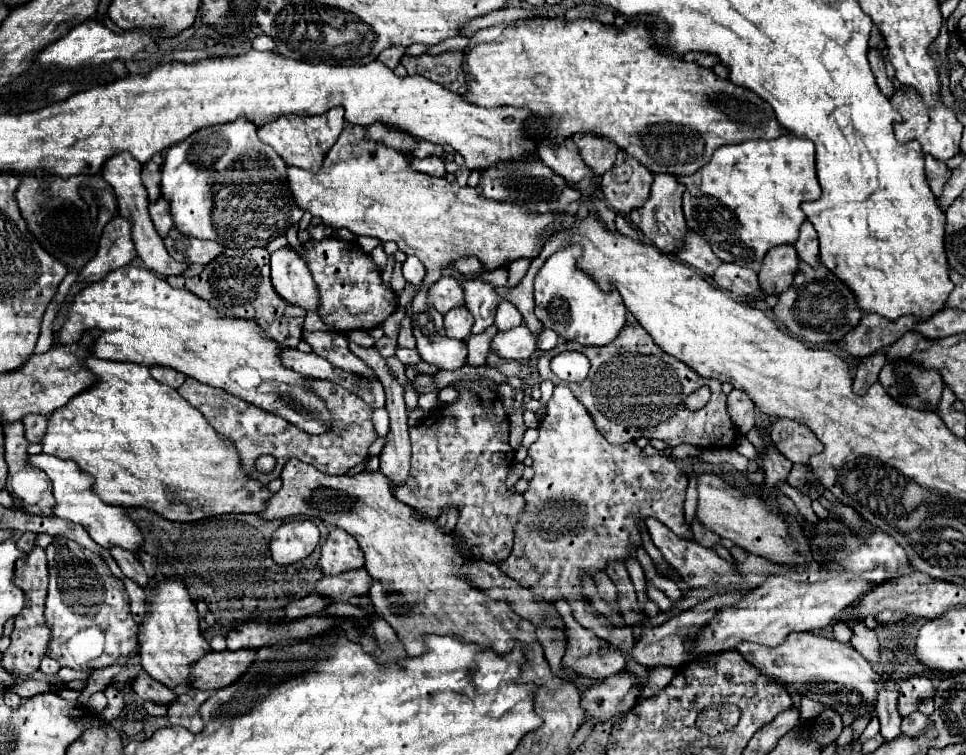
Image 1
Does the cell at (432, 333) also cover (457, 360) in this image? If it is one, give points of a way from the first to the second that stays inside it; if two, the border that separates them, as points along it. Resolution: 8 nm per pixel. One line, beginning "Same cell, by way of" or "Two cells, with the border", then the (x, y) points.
Same cell, by way of (448, 354)

